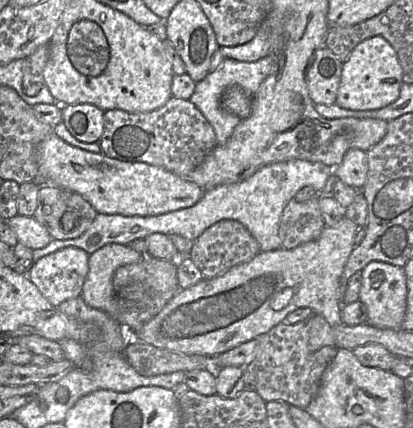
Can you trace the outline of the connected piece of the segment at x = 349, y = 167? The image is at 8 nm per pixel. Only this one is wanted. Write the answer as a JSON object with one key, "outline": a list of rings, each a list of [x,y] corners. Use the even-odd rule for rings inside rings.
{"outline":[[[357,148],[349,149],[342,162],[333,169],[333,173],[338,179],[359,190],[366,182],[367,172],[367,152]]]}

